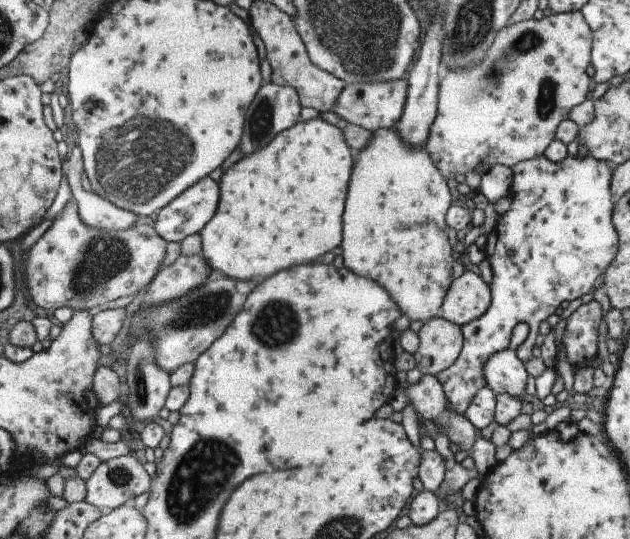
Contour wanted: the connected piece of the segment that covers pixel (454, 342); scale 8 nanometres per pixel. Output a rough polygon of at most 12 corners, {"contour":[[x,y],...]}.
{"contour":[[439,316],[423,322],[413,359],[437,375],[461,351],[461,327]]}

